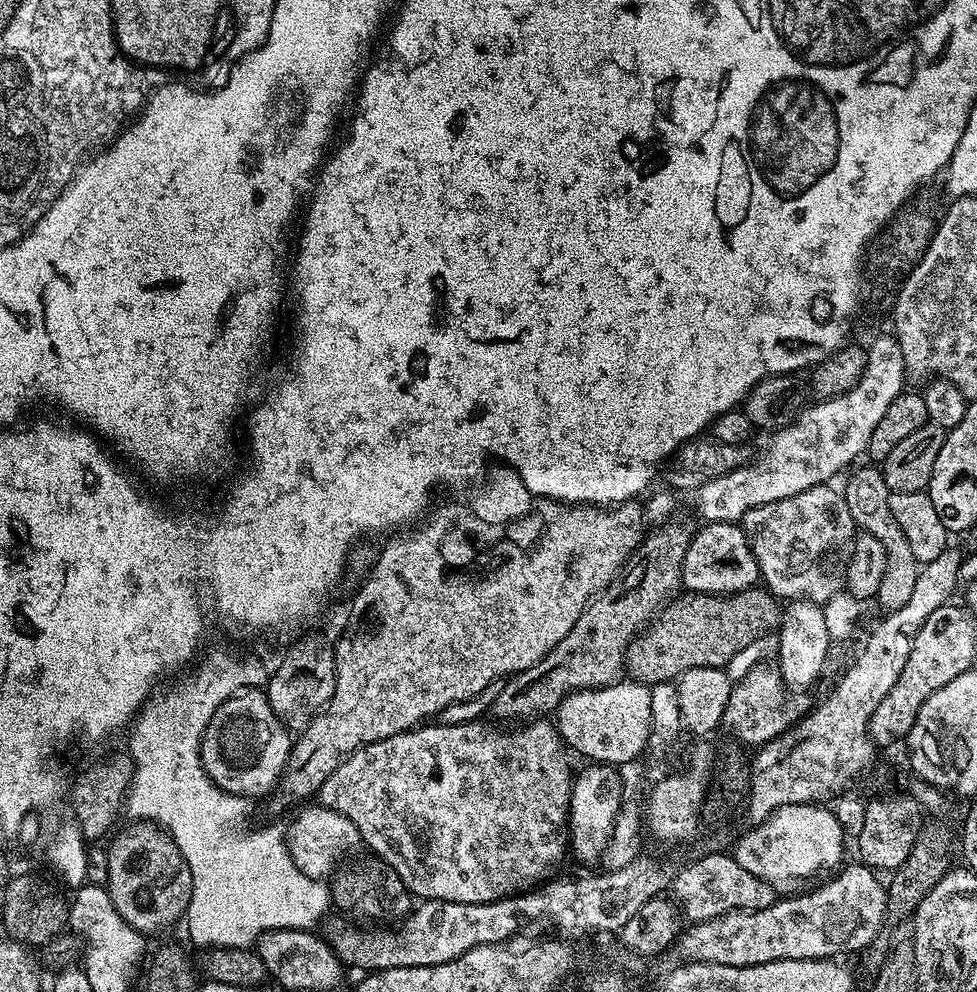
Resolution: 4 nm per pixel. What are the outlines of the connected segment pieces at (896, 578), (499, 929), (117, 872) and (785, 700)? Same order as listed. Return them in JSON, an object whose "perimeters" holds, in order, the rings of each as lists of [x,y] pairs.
{"perimeters":[[[[868,467],[872,468],[860,471],[849,480],[846,490],[843,489],[842,495],[857,529],[877,539],[882,545],[882,550],[886,553],[885,573],[882,574],[881,585],[878,586],[878,594],[875,599],[876,603],[883,609],[882,612],[887,614],[902,609],[910,602],[911,592],[914,591],[920,565],[917,559],[914,558],[914,552],[910,548],[906,534],[902,533],[902,528],[898,526],[898,522],[890,513],[890,490],[886,486],[883,473],[877,467]]],[[[533,887],[523,894],[505,896],[492,905],[425,900],[417,903],[411,913],[399,921],[400,928],[396,929],[384,928],[388,926],[355,928],[348,924],[352,922],[347,915],[329,915],[323,921],[322,935],[340,959],[341,965],[365,968],[365,973],[376,974],[391,968],[445,964],[457,960],[479,944],[500,944],[503,940],[511,940],[519,933],[516,931],[523,926],[524,920],[540,920],[536,912],[540,912],[540,892],[537,887]]],[[[132,822],[129,825],[113,838],[112,845],[107,845],[109,878],[106,887],[114,910],[128,927],[141,934],[160,932],[179,916],[181,919],[182,901],[189,891],[192,875],[175,841],[159,824]]],[[[771,661],[757,663],[747,673],[741,675],[730,694],[724,717],[730,722],[730,728],[743,745],[753,748],[766,744],[774,737],[789,730],[805,715],[804,702],[787,686],[780,669]]]]}

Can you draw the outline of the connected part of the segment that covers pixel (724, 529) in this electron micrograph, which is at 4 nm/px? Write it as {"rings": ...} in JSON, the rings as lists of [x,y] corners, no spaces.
{"rings":[[[708,522],[697,531],[696,535],[692,537],[692,541],[690,542],[690,550],[686,550],[686,562],[682,562],[682,584],[687,591],[690,592],[710,592],[714,596],[726,596],[734,592],[744,592],[747,588],[755,588],[757,587],[758,581],[760,580],[760,567],[758,566],[758,562],[754,558],[754,554],[750,550],[750,546],[748,545],[748,539],[746,538],[746,534],[744,533],[743,527],[739,523],[733,522],[730,524],[718,524],[715,522]]]}

